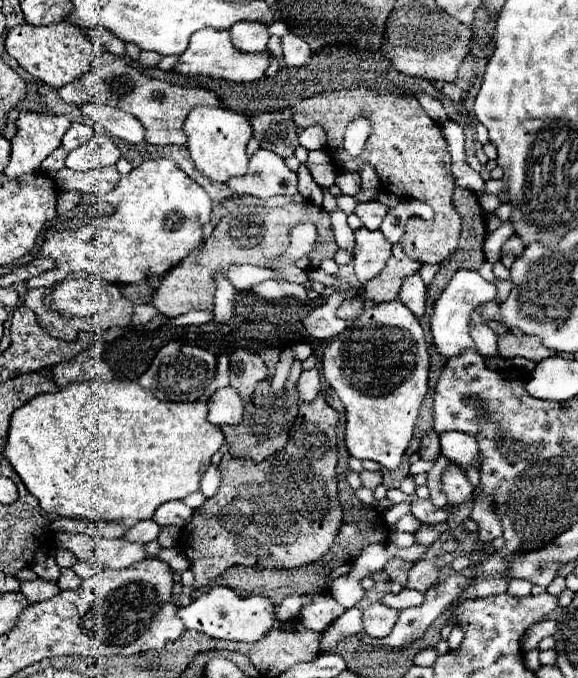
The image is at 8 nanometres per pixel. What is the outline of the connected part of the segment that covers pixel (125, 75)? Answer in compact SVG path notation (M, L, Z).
M104 52L98 56L90 70L84 72L78 80L66 84L60 88L60 98L68 104L82 106L88 102L108 104L114 108L120 108L132 116L136 116L142 126L146 128L146 140L152 144L186 144L186 136L182 134L182 124L190 112L190 108L198 106L200 102L206 102L206 106L220 106L220 100L212 90L204 88L182 88L174 86L170 82L152 80L144 74L140 74L136 68L126 64L120 56Z

